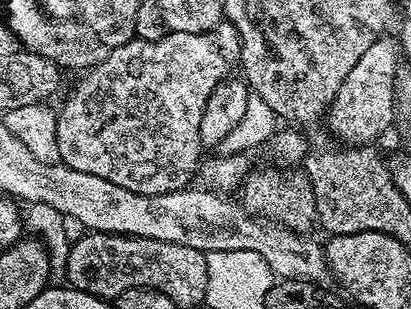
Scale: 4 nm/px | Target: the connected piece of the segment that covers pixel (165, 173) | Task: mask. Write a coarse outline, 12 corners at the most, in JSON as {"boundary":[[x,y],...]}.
{"boundary":[[240,35],[135,39],[57,110],[61,164],[187,188]]}

